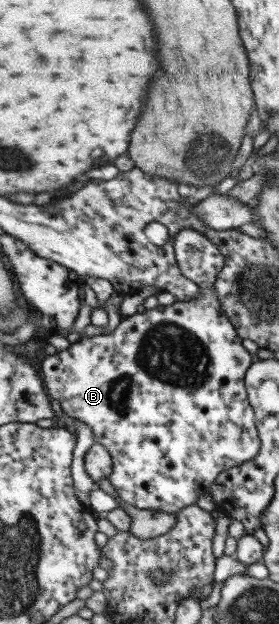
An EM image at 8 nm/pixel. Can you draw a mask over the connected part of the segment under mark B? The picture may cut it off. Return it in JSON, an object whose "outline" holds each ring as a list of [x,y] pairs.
{"outline":[[[186,228],[177,233],[175,250],[179,269],[183,276],[195,282],[203,291],[193,301],[179,300],[169,307],[160,305],[142,314],[135,313],[124,318],[111,334],[100,334],[91,338],[83,338],[72,344],[68,349],[55,355],[40,359],[39,366],[43,369],[43,382],[47,385],[47,392],[52,399],[60,401],[61,409],[74,420],[81,420],[93,429],[97,443],[103,444],[113,457],[113,474],[109,476],[110,484],[121,495],[125,502],[143,510],[163,510],[169,514],[177,514],[183,508],[197,502],[203,494],[210,492],[211,485],[223,471],[253,460],[261,451],[262,440],[257,428],[257,417],[254,406],[250,404],[250,397],[246,385],[246,374],[254,363],[251,352],[243,346],[243,338],[239,337],[234,322],[222,308],[221,302],[214,292],[214,285],[218,274],[225,267],[225,257],[221,249],[207,238],[201,231]]]}

